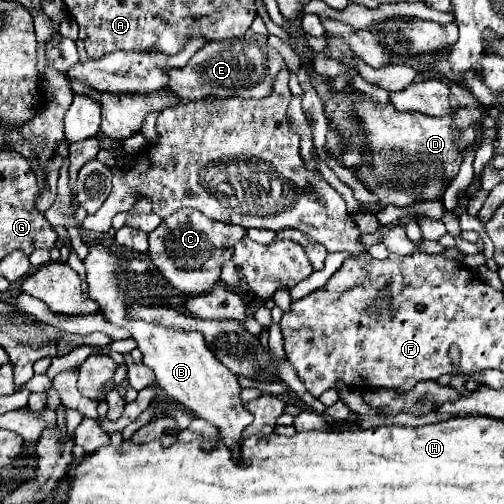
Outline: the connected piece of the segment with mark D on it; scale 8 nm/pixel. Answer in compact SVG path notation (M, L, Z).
M366 97L356 105L374 155L364 155L358 173L354 173L368 191L376 193L382 205L412 205L416 197L436 199L452 181L462 163L464 151L458 151L458 135L450 129L452 117L428 117L422 113L400 113L390 103L386 107Z

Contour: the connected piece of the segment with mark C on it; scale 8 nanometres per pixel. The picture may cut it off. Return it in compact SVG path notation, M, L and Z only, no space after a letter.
M182 209L162 219L162 225L156 227L156 231L148 233L148 255L154 267L174 289L186 295L200 295L218 283L222 265L232 259L234 245L244 235L246 229L240 225L214 221L196 209Z

